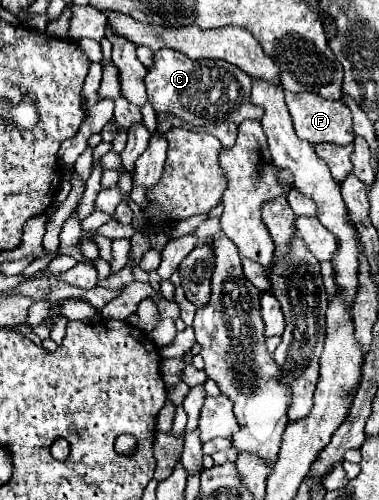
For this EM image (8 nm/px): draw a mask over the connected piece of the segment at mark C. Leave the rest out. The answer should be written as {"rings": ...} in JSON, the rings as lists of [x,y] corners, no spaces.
{"rings":[[[160,49],[154,53],[154,65],[148,69],[148,75],[146,75],[146,89],[148,89],[148,101],[154,105],[154,109],[158,113],[166,111],[166,113],[174,113],[176,117],[180,117],[182,121],[186,123],[192,123],[192,125],[208,125],[208,123],[236,123],[240,125],[242,121],[246,119],[262,119],[264,115],[264,109],[262,107],[256,107],[252,101],[250,101],[250,75],[246,75],[242,69],[230,65],[230,63],[224,63],[224,61],[212,61],[212,59],[202,59],[200,63],[198,61],[192,61],[188,59],[186,55],[182,55],[180,51],[174,51],[174,49]]]}

